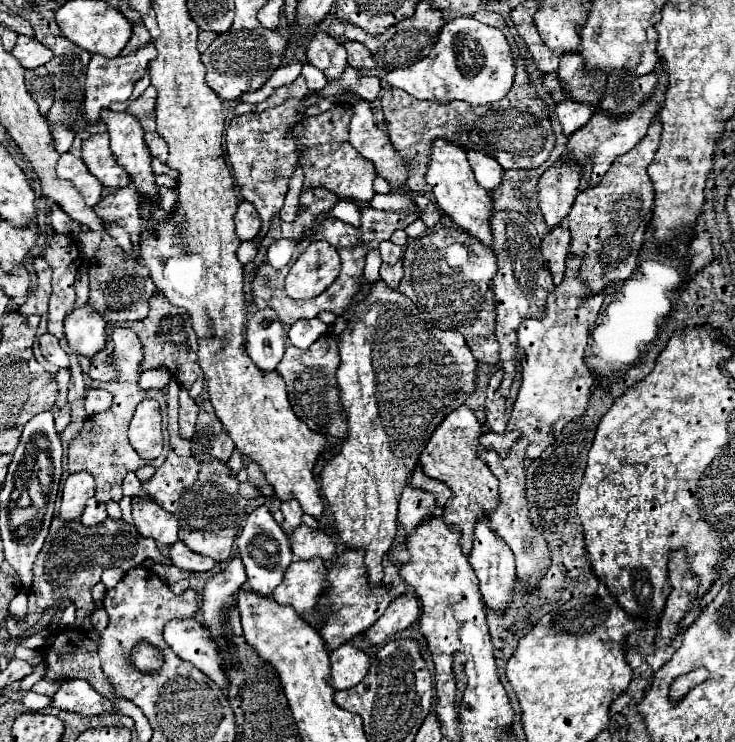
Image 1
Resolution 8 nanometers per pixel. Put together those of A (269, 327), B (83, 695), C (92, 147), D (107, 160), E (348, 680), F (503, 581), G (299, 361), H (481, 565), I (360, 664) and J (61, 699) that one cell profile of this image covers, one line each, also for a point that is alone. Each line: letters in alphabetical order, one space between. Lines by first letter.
A
B J
C D
E I
F H
G

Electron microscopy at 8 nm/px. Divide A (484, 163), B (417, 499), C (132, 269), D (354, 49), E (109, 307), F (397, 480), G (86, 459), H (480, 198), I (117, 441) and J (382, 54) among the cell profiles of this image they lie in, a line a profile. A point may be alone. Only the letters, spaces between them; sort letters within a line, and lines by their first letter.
A
B
C E
D
F
G I
H
J

